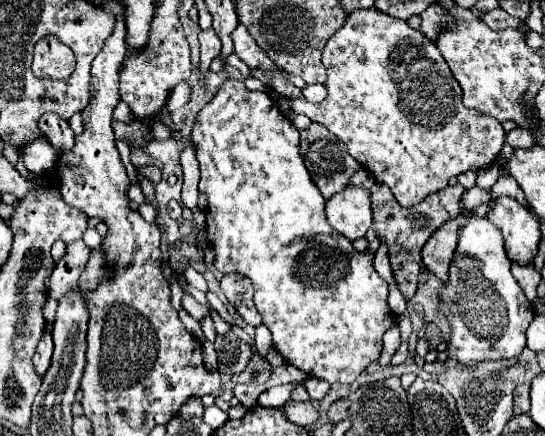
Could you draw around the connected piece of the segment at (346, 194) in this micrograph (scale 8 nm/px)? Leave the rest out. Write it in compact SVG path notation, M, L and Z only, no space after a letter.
M349 185L347 189L339 191L335 197L327 199L325 211L327 211L327 221L331 223L331 227L339 231L341 235L347 235L351 241L365 237L367 229L371 227L371 199L369 199L369 191L365 191L363 187Z

